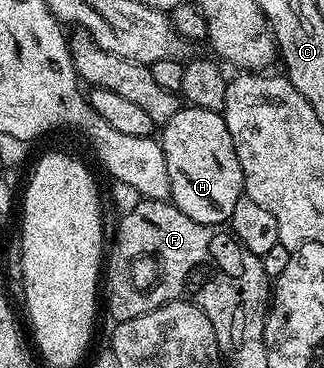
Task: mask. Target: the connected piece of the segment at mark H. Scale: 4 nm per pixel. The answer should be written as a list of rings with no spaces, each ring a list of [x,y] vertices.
[[[180,106],[167,123],[162,124],[161,142],[165,153],[165,165],[169,165],[170,202],[174,203],[185,217],[193,217],[198,223],[214,223],[223,225],[228,222],[237,201],[244,198],[243,174],[241,161],[237,161],[237,149],[233,145],[233,137],[225,125],[222,114],[209,109]]]

